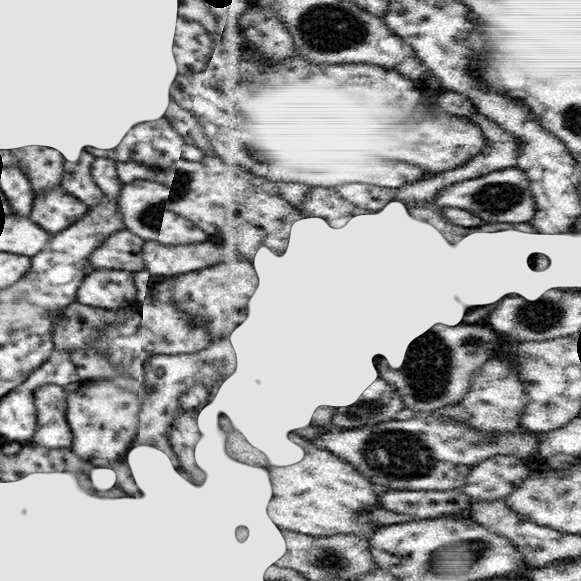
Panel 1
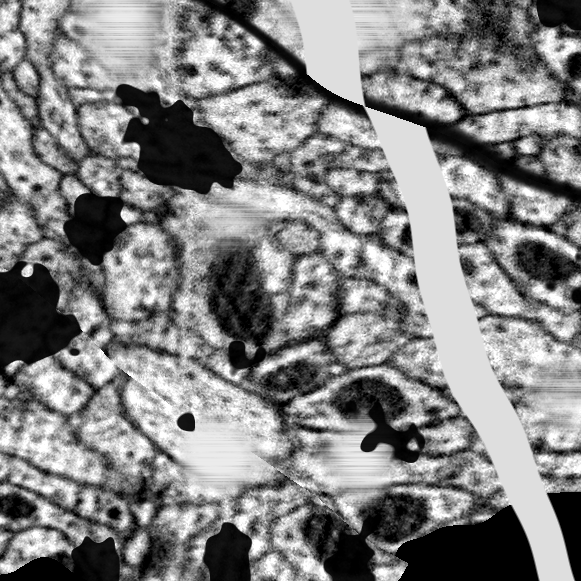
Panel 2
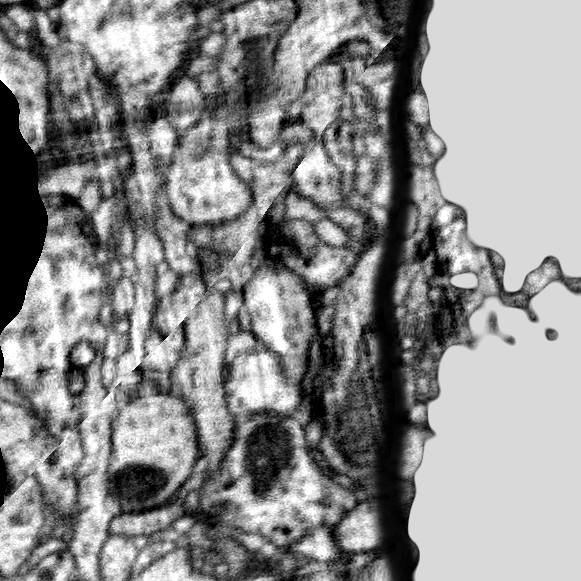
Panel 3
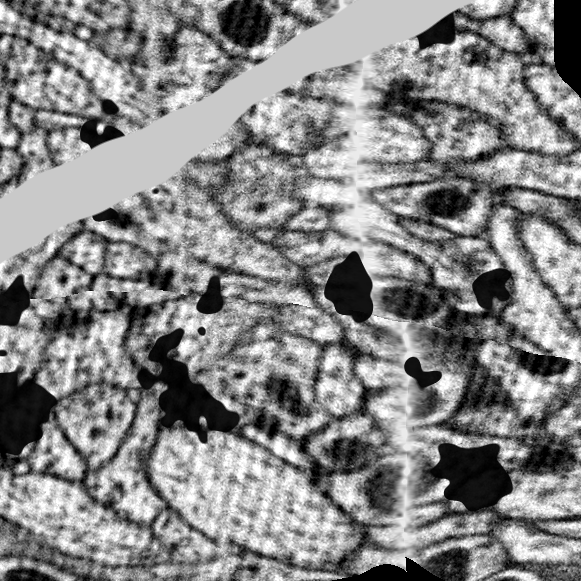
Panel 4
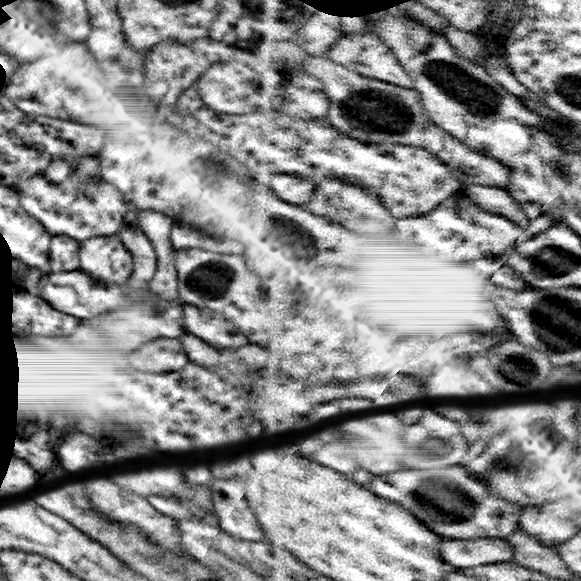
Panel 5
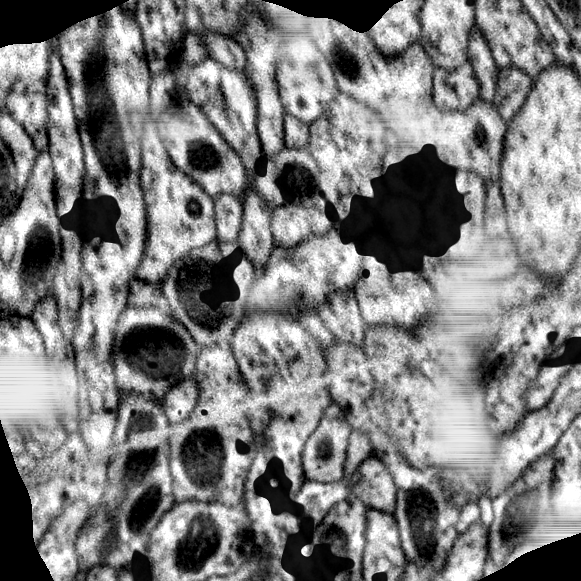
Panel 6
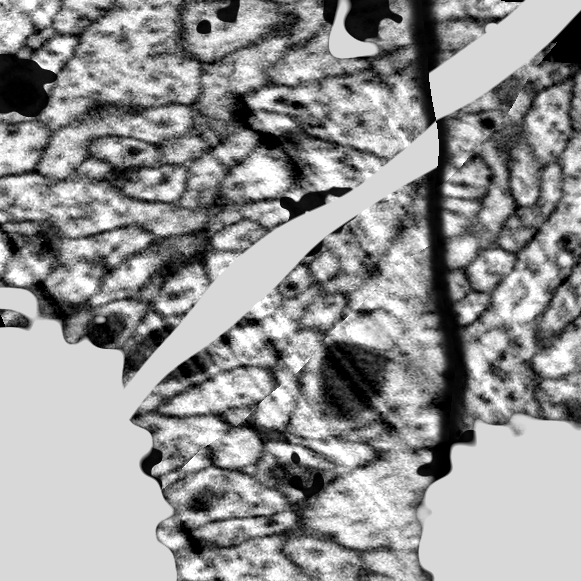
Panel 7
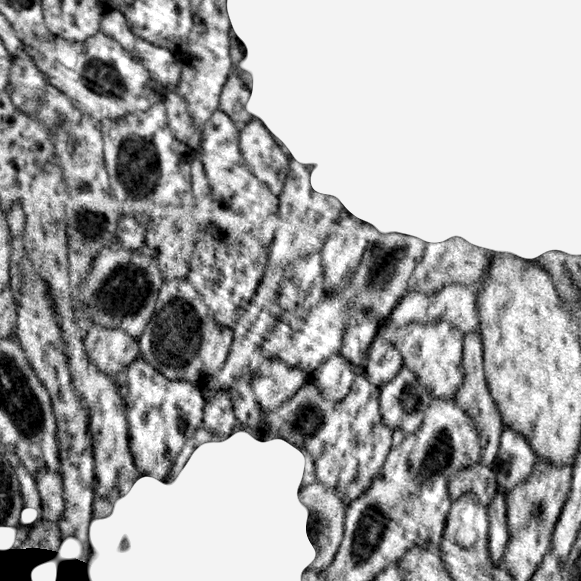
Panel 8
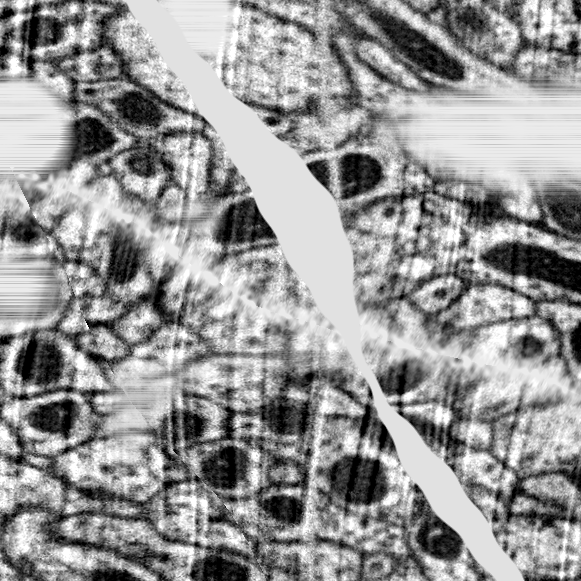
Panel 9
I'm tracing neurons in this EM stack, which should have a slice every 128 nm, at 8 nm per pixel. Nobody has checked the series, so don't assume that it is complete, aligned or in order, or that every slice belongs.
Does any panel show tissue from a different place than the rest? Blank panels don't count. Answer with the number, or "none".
3

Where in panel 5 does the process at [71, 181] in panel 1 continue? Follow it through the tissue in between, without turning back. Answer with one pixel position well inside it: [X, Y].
[146, 260]

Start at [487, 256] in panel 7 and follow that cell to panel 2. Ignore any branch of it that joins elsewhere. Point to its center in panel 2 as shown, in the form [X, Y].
[52, 154]

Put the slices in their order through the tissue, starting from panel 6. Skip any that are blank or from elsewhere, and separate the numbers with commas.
6, 8, 9, 5, 1, 4, 2, 7

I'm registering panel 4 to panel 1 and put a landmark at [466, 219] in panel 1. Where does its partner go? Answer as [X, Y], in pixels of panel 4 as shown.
[414, 223]

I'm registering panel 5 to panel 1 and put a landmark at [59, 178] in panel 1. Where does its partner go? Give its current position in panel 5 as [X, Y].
[110, 238]

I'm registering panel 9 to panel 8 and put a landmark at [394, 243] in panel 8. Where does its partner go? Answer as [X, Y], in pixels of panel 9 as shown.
[328, 178]

